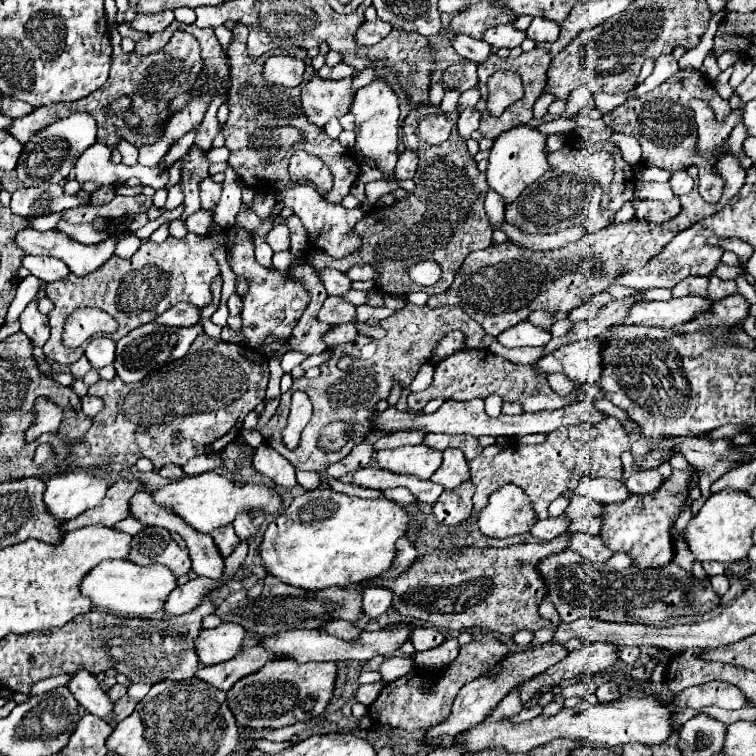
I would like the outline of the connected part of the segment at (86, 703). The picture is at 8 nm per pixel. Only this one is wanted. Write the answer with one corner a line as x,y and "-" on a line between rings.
76,670
70,674
68,690
74,694
74,698
84,706
88,712
100,716
102,720
112,718
112,702
106,696
106,692
100,688
96,676
92,676
88,670

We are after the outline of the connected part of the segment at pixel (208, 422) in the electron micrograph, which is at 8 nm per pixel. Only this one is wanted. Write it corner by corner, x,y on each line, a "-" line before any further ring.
200,334
200,336
194,340
194,344
190,346
190,352
188,352
186,358
166,364
164,368
160,368
158,372
152,372
150,376
146,376
146,378
144,378
142,382
138,382
138,384
126,384
126,382
122,382
118,376
112,378
112,380
98,380
96,384
92,384
92,386
88,388
88,394
102,398
106,406
104,406
104,410
102,410
100,414
94,416
94,422
92,422
90,430
86,432
84,440
80,440
80,442
76,442
76,444
72,446
72,456
66,458
64,462
60,462
60,468
62,468
64,472
66,472
66,470
72,470
72,468
76,468
76,466
80,466
80,468
100,468
100,470
118,470
118,468
110,468
110,464
120,464
120,466
124,466
124,470
128,470
128,468
134,466
136,460
142,458
142,456
150,458
156,468
162,468
162,466
168,464
168,462
178,464
178,466
184,466
190,458
194,458
194,456
198,456
198,454
206,454
206,444
214,444
218,438
222,438
224,434
228,434
232,428
237,428
239,433
244,416
246,416
252,408
256,408
260,402
264,402
264,390
266,390
266,386
268,386
268,376
270,376
268,364
260,364
260,354
258,354
254,348
240,346
240,344
232,344
232,342
222,342
222,340
216,342
214,338
208,338
206,334

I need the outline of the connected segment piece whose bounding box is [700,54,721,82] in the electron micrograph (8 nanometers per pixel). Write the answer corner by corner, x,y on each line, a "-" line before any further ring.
708,54
700,69
701,72
704,72
706,78
710,82
712,82
717,77
717,75
721,73
716,62
716,57
712,54

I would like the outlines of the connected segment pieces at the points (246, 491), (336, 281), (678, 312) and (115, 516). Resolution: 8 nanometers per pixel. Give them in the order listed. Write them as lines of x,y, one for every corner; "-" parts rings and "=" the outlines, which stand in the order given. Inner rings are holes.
210,470
202,472
198,476
184,476
176,482
170,482
170,484
158,488
156,492
152,492
152,500
156,500
156,504
160,504
160,506
170,508
176,516
180,516
194,530
206,532
206,534
210,534
218,526
234,522
234,518
240,510
262,510
266,514
276,514
282,504
280,496
264,484
236,486
226,476
222,476
218,472
210,472
=
320,268
316,272
318,272
318,276
320,276
320,280
322,280
328,294
344,294
344,292
350,290
350,280
346,278
346,274
330,270
330,268
328,270
=
684,296
672,298
668,302
642,302
636,304
624,324
648,324
648,326
666,326
674,328
676,324
686,324
696,316
696,312
708,312
712,300
702,296
=
118,480
114,486
108,488
104,500
100,502
100,506
96,506
94,510
88,510
82,514
82,526
88,524
100,524
100,526
114,526
118,520
128,516
128,502
132,498
132,494
136,494
140,488
138,480

